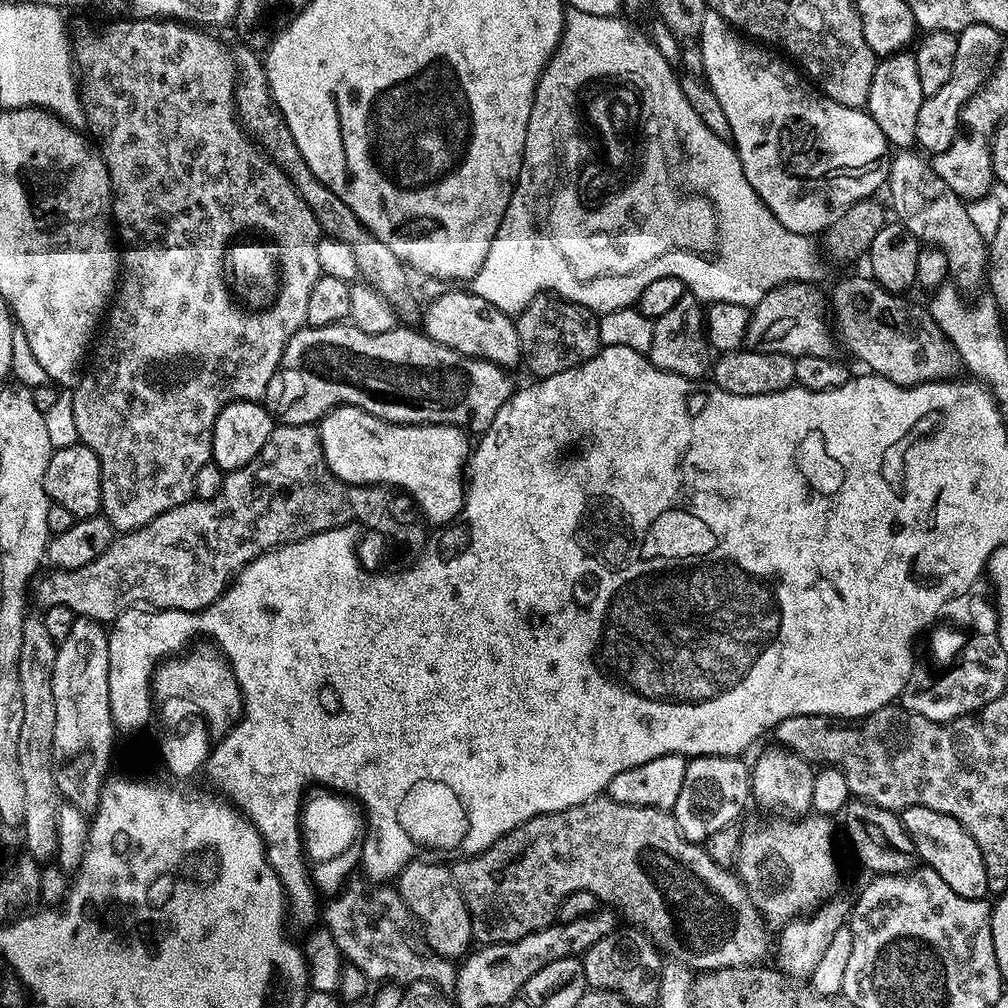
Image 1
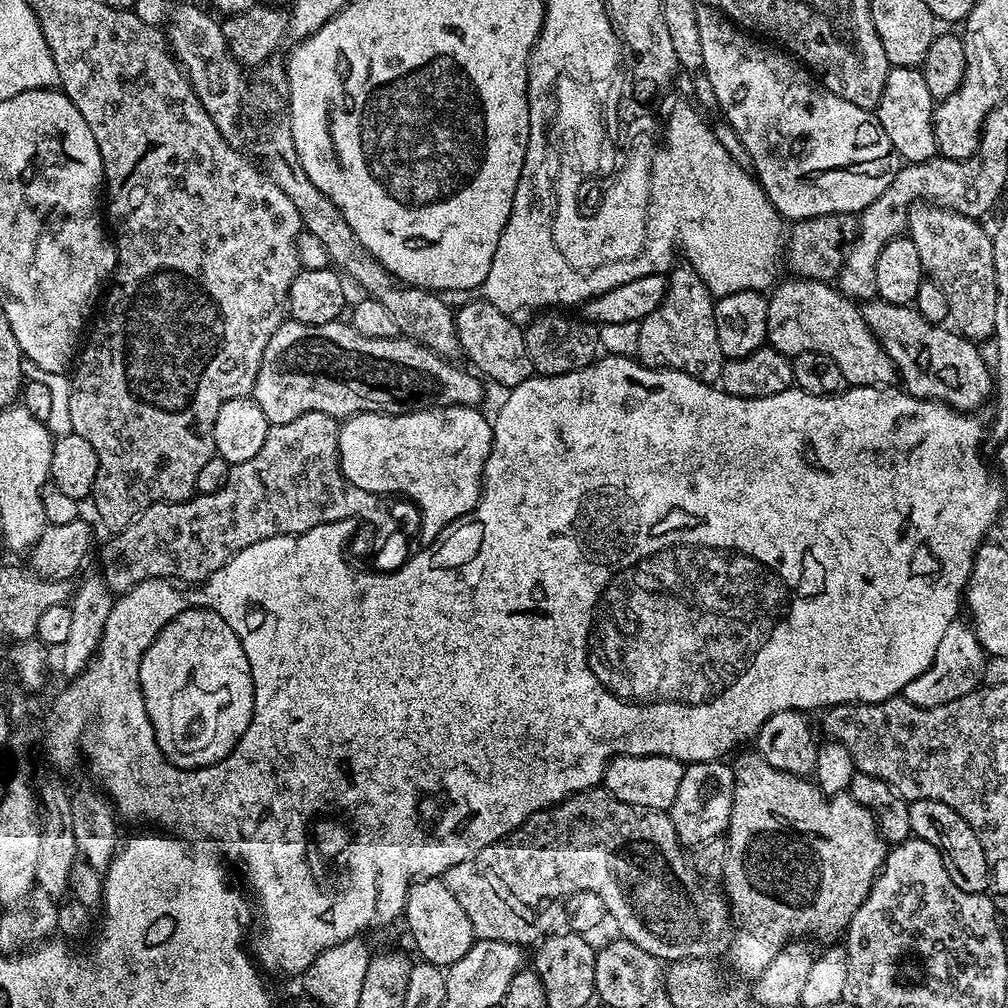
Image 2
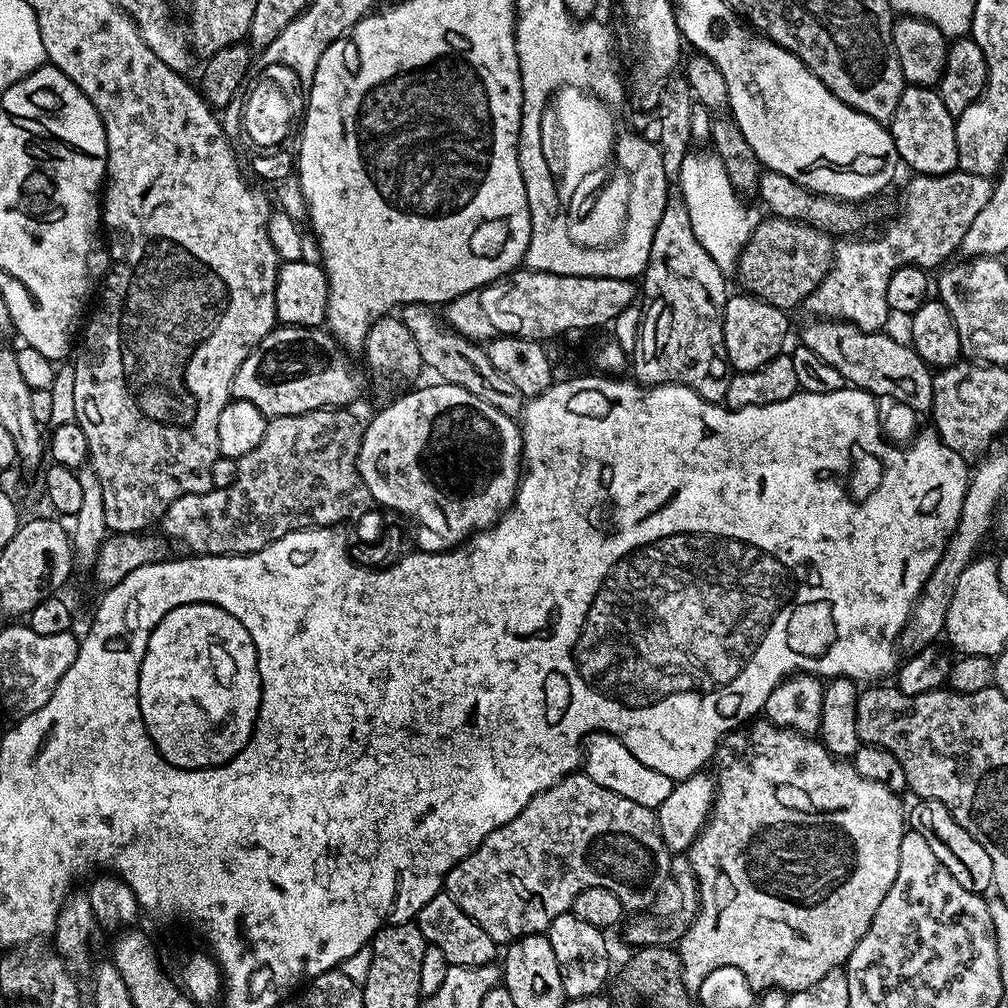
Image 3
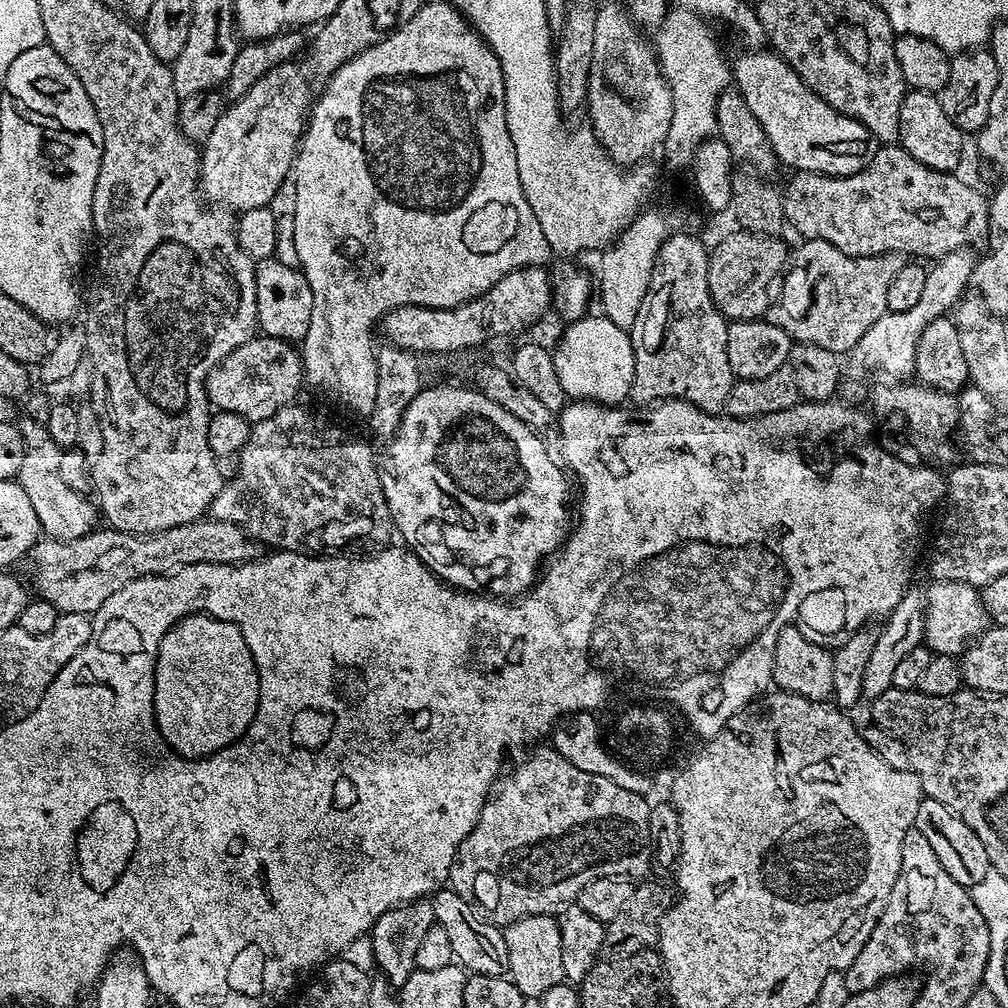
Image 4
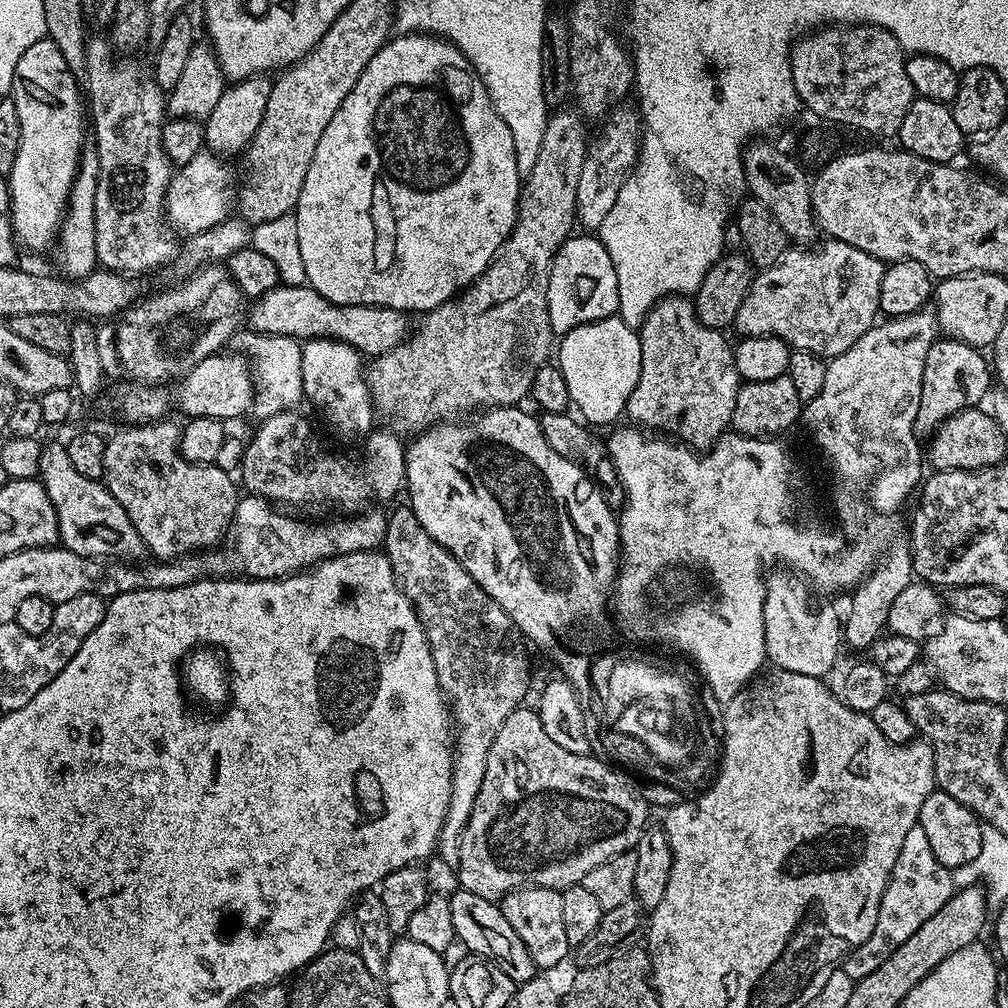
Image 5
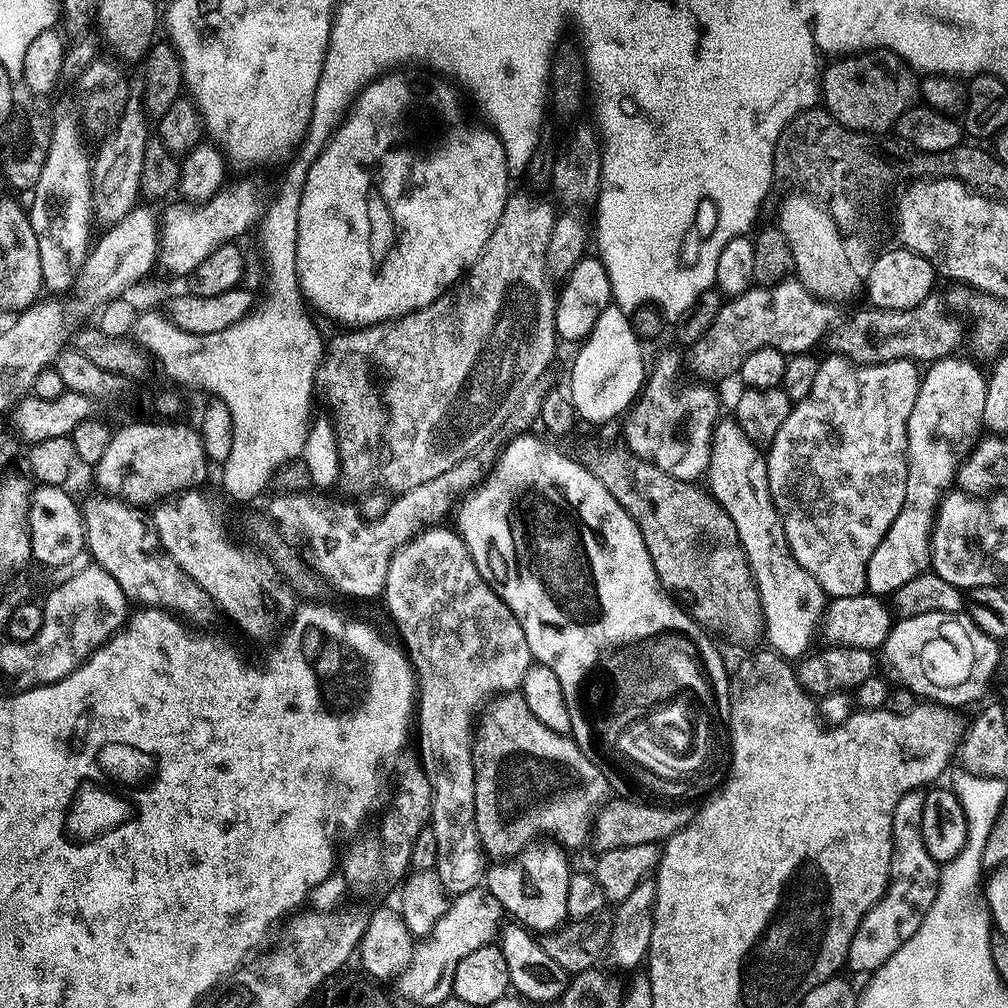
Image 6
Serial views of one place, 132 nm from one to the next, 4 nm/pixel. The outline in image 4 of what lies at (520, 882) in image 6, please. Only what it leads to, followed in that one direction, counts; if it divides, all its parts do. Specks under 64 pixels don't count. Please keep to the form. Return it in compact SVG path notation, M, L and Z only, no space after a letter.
M555 915L523 916L503 929L508 951L507 975L526 998L539 998L552 986L565 983L562 970L562 934Z

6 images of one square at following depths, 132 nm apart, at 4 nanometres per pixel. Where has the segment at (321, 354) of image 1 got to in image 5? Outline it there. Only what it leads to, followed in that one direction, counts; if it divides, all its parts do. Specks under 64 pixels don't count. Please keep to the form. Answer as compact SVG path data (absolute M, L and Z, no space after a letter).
M217 354L207 356L198 362L179 381L180 389L176 392L176 404L185 412L185 417L205 416L215 420L231 422L247 413L253 402L252 371L249 361L243 355L224 356Z

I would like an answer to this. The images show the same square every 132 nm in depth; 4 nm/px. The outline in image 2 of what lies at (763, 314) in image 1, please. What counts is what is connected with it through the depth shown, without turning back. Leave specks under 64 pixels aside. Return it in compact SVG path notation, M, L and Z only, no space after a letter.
M799 278L781 279L771 289L768 296L768 344L789 358L807 352L817 352L834 362L838 362L838 370L846 374L846 382L850 386L888 386L891 380L897 379L896 367L879 338L868 329L863 311L857 301L844 295L839 287L822 280L801 280Z

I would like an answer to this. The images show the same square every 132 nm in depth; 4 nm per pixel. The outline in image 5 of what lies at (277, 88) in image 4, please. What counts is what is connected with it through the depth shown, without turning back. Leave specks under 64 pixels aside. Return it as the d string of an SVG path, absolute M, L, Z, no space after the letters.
M202 150L186 166L173 171L172 181L164 189L164 214L173 233L187 238L229 219L227 208L233 207L234 188L232 192L232 172L224 164L221 157Z

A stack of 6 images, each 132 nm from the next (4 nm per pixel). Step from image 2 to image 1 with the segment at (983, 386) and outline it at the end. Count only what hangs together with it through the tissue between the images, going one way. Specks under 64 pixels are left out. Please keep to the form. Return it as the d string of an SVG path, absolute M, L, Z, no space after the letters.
M868 274L848 276L845 280L838 281L832 288L832 300L830 296L830 324L834 329L835 339L837 336L868 367L865 369L869 373L885 376L895 384L930 384L933 380L955 377L956 368L961 367L960 356L934 322L931 311L927 307L919 308L904 299L908 298L886 291Z

